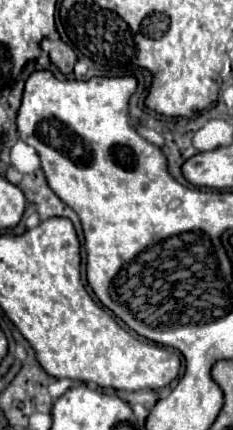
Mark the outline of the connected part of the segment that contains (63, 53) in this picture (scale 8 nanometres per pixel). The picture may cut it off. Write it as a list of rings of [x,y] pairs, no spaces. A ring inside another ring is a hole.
[[[49,40],[49,42],[45,42],[43,48],[47,48],[51,62],[53,62],[63,74],[73,72],[73,64],[75,64],[77,56],[75,56],[75,52],[73,52],[71,46],[67,46],[67,44],[61,42],[61,40]]]

